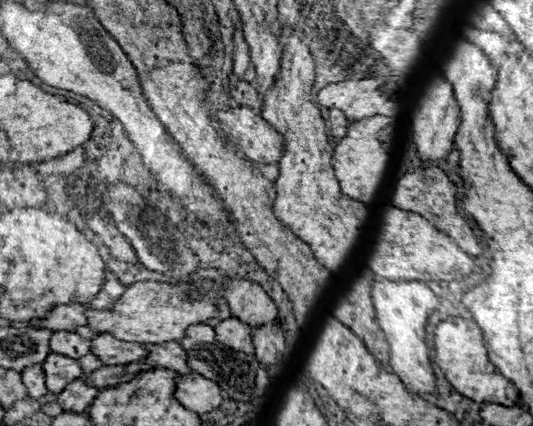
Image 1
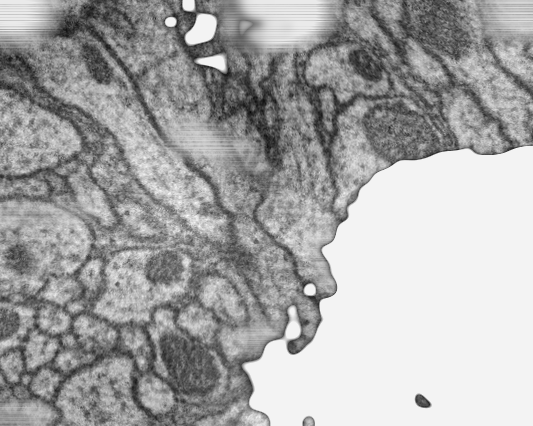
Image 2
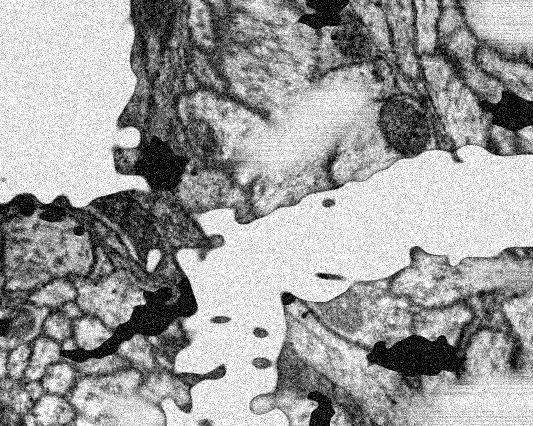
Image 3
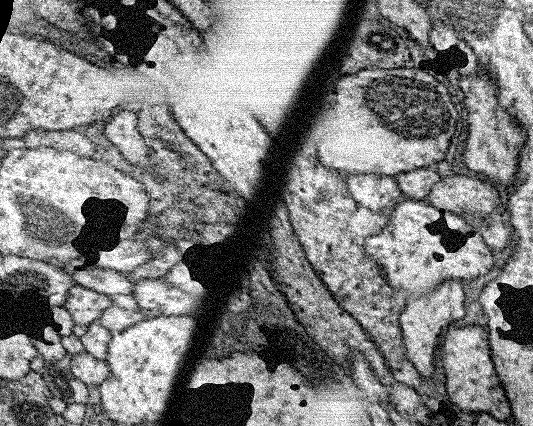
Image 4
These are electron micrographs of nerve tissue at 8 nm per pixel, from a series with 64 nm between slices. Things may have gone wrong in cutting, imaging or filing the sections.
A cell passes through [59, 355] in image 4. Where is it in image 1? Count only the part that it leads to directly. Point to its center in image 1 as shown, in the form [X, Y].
[8, 388]

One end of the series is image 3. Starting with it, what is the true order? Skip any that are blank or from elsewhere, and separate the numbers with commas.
3, 1, 2, 4

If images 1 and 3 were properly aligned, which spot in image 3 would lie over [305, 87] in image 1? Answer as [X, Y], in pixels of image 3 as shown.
[301, 69]

